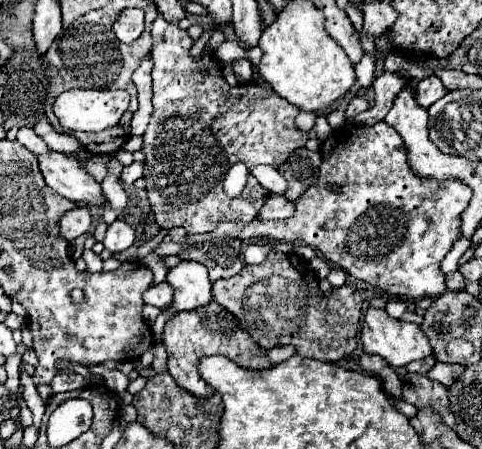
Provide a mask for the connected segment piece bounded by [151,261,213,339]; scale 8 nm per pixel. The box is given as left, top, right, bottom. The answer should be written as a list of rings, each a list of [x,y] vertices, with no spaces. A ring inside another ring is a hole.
[[[181,261],[179,265],[171,267],[167,271],[165,281],[173,287],[173,303],[167,311],[163,311],[157,321],[153,323],[153,335],[159,339],[165,323],[169,317],[173,317],[179,311],[189,311],[207,305],[211,297],[211,279],[207,273],[207,267],[203,267],[197,261]]]

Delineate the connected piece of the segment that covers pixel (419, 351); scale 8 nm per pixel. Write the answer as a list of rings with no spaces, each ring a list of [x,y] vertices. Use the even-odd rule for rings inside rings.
[[[367,309],[363,327],[361,327],[361,343],[363,343],[365,353],[383,357],[391,367],[405,367],[411,361],[419,361],[419,359],[433,355],[429,339],[425,337],[419,325],[393,319],[387,315],[385,309]]]

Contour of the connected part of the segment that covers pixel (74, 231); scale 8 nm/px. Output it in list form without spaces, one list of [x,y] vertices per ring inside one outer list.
[[[75,207],[61,217],[61,221],[59,221],[61,231],[59,233],[63,239],[73,241],[79,235],[87,233],[91,229],[91,223],[93,223],[93,217],[91,217],[89,207]]]

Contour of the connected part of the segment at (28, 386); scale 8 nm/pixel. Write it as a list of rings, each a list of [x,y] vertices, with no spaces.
[[[21,367],[21,383],[23,383],[23,387],[25,387],[25,391],[23,391],[25,402],[30,411],[35,413],[35,415],[33,415],[33,423],[39,427],[39,421],[41,421],[39,415],[43,415],[43,409],[45,409],[46,404],[39,396],[37,389],[35,389],[35,383],[33,383],[31,375],[27,375],[27,371],[25,371],[23,367]]]

